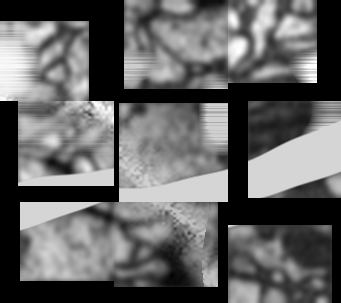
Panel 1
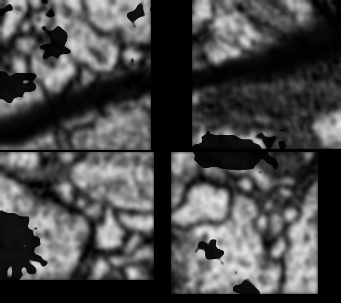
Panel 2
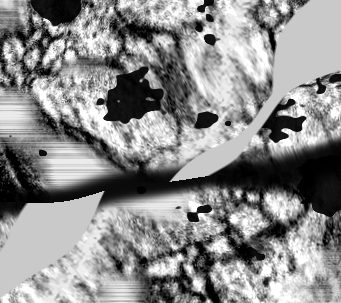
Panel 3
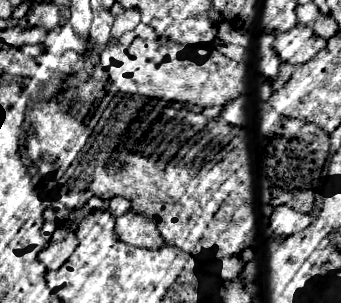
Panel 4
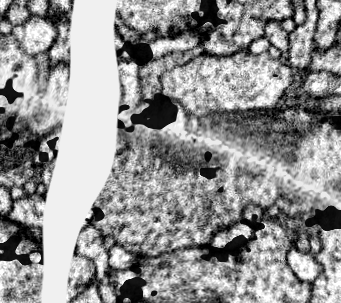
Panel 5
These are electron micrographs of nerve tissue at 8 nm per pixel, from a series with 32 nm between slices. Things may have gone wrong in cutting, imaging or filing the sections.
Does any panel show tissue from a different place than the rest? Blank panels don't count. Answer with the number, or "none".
none

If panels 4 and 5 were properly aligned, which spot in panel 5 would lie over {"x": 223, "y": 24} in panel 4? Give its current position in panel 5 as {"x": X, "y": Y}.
{"x": 195, "y": 31}

